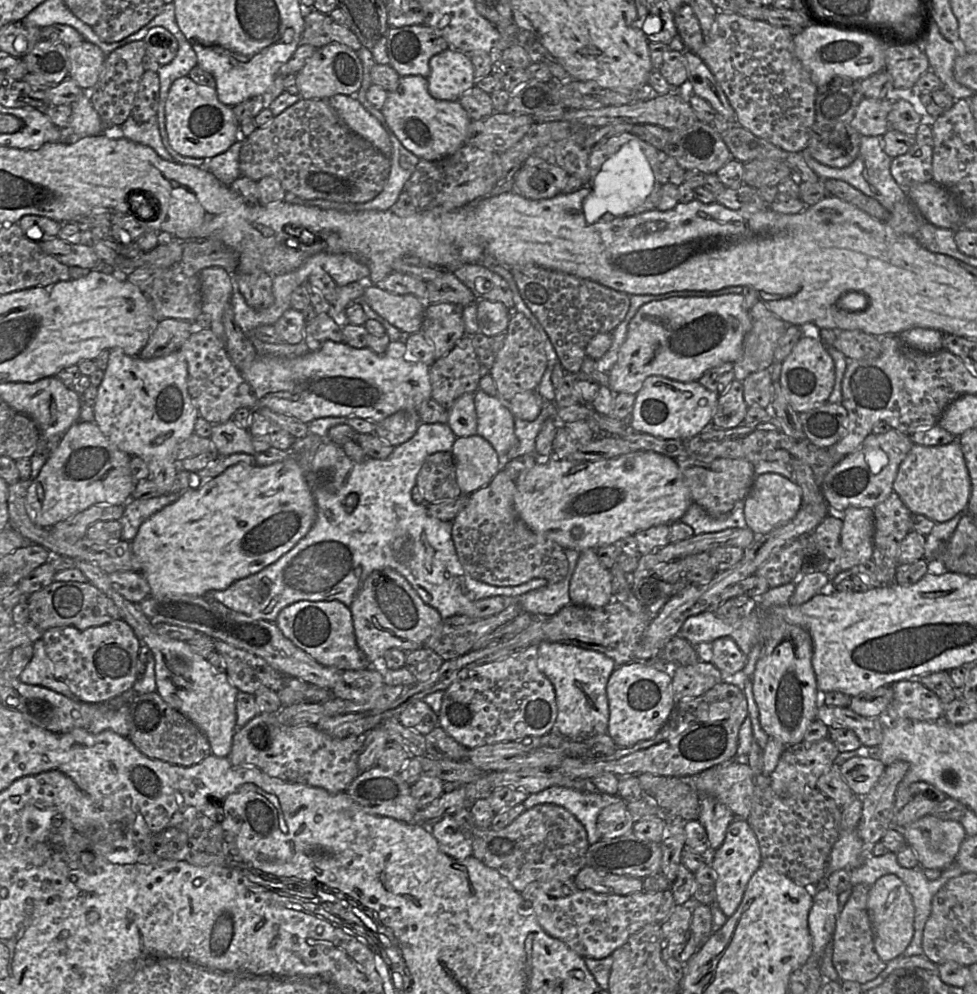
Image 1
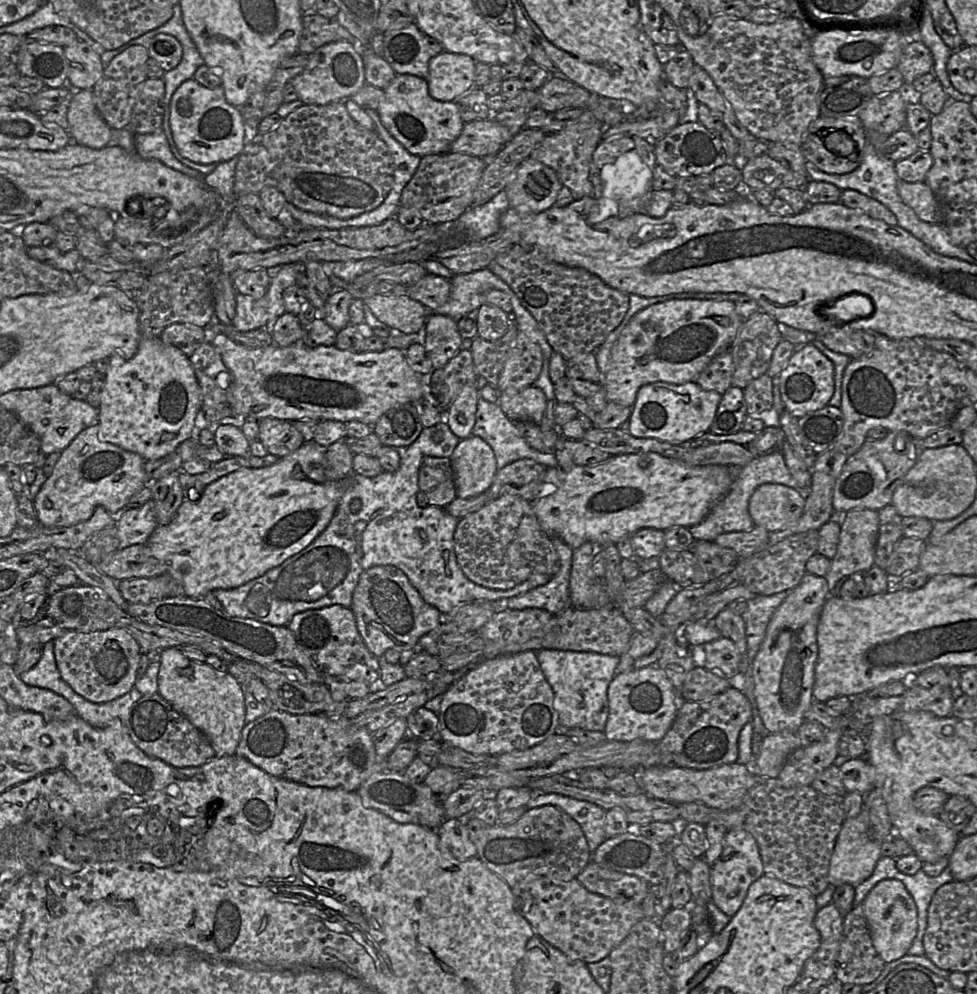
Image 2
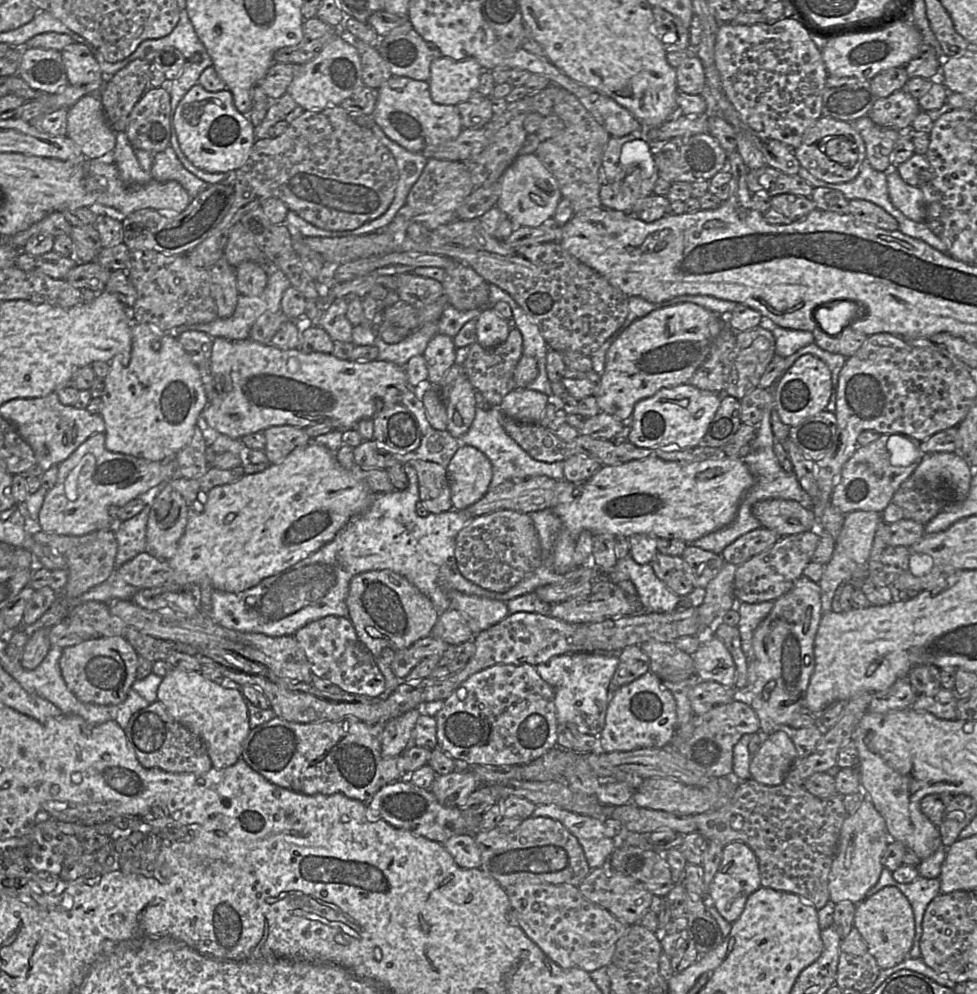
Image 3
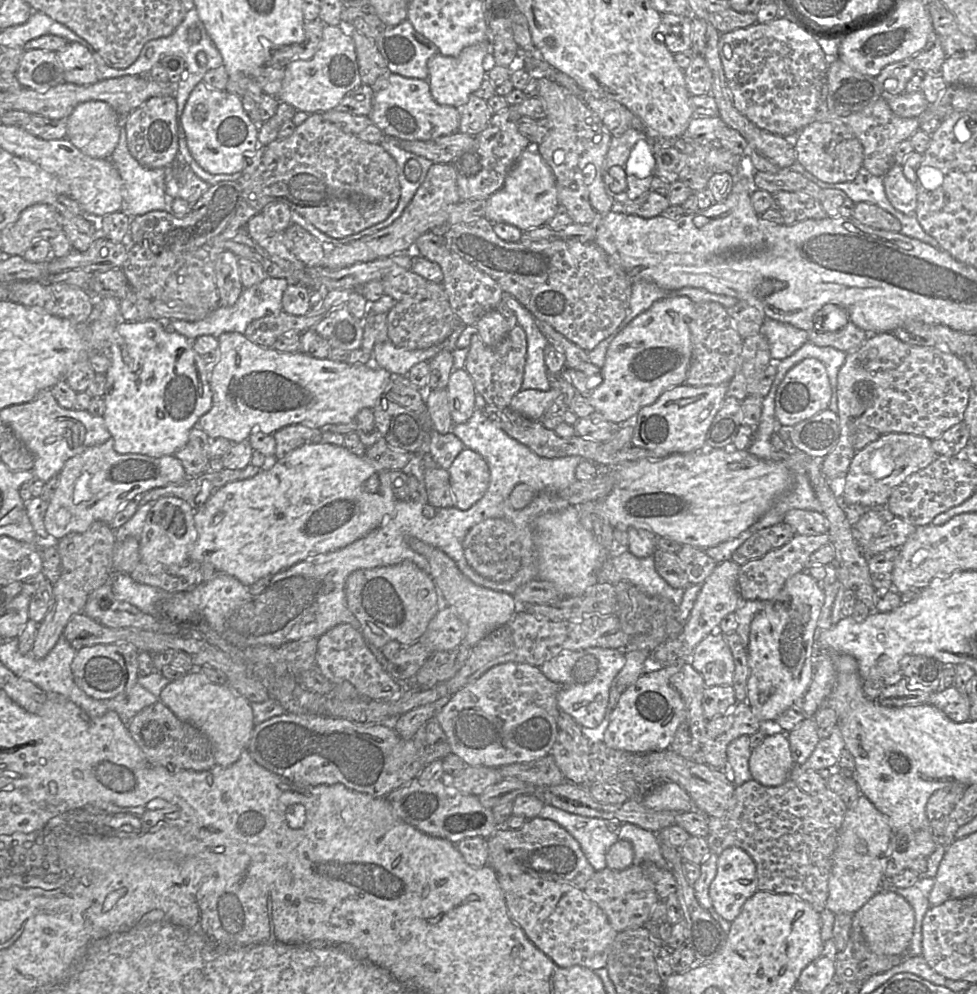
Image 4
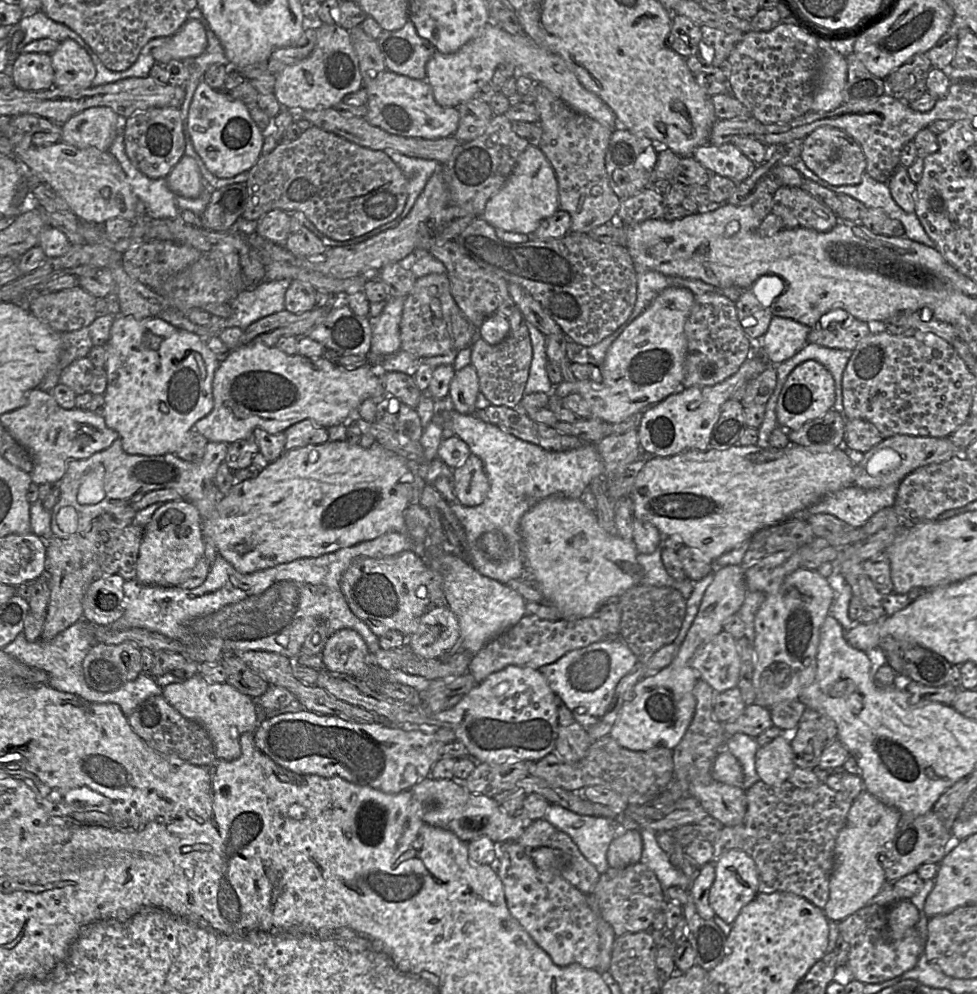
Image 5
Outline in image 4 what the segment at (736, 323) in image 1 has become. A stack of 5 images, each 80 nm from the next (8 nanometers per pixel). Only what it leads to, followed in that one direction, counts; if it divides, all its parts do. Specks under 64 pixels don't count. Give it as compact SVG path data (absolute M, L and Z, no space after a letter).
M666 297L656 301L620 332L607 349L605 364L600 370L601 384L586 395L597 413L619 425L630 423L641 408L654 403L665 391L685 383L692 358L691 323L695 312L696 303L690 298Z

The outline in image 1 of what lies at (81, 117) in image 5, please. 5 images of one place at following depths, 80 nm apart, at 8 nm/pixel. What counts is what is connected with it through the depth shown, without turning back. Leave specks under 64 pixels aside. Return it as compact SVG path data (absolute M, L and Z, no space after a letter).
M84 94L70 104L72 113L70 116L70 129L80 138L103 135L106 127L120 125L105 125L97 111L94 109L90 98Z

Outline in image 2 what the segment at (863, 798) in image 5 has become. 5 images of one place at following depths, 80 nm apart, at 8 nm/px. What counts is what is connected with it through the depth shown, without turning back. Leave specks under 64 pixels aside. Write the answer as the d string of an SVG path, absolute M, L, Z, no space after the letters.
M864 804L861 812L854 818L845 818L830 859L828 883L834 887L850 884L854 887L869 878L881 855L881 842L868 836L869 813Z

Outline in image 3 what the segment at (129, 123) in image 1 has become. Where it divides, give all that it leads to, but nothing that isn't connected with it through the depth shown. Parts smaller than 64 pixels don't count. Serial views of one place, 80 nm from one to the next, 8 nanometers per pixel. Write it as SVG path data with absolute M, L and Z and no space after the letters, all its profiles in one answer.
M170 145L153 155L151 174L152 178L159 182L178 182L191 199L209 186L182 165Z

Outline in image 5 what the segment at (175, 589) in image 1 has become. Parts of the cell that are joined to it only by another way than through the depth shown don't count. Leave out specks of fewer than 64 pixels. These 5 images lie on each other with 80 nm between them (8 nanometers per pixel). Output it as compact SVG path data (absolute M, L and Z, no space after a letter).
M346 440L345 441L327 441L323 444L319 444L319 445L311 444L311 445L307 445L305 447L295 448L295 449L292 449L289 451L285 451L277 460L269 463L266 468L262 469L262 471L255 478L247 479L240 483L234 484L232 486L232 488L230 489L229 493L220 499L220 501L217 504L217 509L213 512L213 514L212 514L211 518L208 520L207 524L205 521L202 520L202 534L203 534L203 538L204 538L204 543L205 543L205 537L210 536L213 539L214 544L217 548L217 554L219 553L238 572L240 572L242 574L250 574L250 573L265 570L268 568L272 568L272 567L275 567L280 564L290 563L290 562L293 562L293 561L296 561L299 559L317 558L324 554L333 553L340 549L354 546L360 542L373 540L388 532L405 533L406 524L405 524L405 519L404 519L404 510L411 504L410 499L412 497L412 487L413 487L414 477L416 476L416 465L420 465L420 464L421 463L415 463L415 462L412 462L411 460L407 460L404 457L399 456L399 455L395 454L394 452L385 449L383 446L381 446L380 444L378 444L376 442L371 447L364 448L364 447L360 446L359 444L353 445Z

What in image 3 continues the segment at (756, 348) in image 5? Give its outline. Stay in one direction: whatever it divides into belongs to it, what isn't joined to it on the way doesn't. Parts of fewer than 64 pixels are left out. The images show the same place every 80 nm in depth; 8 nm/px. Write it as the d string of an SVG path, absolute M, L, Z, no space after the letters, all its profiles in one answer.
M762 316L760 326L772 331L776 340L775 354L783 358L814 342L814 335L811 331L782 327L776 325L768 317Z

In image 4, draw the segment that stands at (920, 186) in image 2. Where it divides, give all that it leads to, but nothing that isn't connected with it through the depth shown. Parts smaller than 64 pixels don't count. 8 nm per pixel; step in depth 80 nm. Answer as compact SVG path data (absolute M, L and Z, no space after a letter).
M894 164L883 177L891 205L905 215L916 215L917 188L904 176L901 164Z

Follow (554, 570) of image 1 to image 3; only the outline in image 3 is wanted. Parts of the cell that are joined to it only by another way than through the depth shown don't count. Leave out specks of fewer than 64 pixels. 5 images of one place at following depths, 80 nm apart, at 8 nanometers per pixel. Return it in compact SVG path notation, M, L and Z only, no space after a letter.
M503 509L473 517L456 537L455 557L465 578L503 592L542 565L542 548L529 514Z

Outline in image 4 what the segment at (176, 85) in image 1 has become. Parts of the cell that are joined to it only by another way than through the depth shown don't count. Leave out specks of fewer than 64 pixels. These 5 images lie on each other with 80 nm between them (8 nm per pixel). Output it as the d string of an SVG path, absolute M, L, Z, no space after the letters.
M199 82L190 93L180 117L193 159L211 174L241 172L258 148L258 127L243 109L239 96Z

